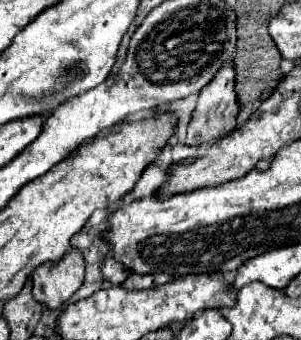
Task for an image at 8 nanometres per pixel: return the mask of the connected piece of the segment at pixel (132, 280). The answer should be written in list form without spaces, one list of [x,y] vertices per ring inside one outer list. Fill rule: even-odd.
[[[129,275],[123,285],[127,291],[137,291],[137,289],[153,287],[155,281],[153,281],[153,275]]]

